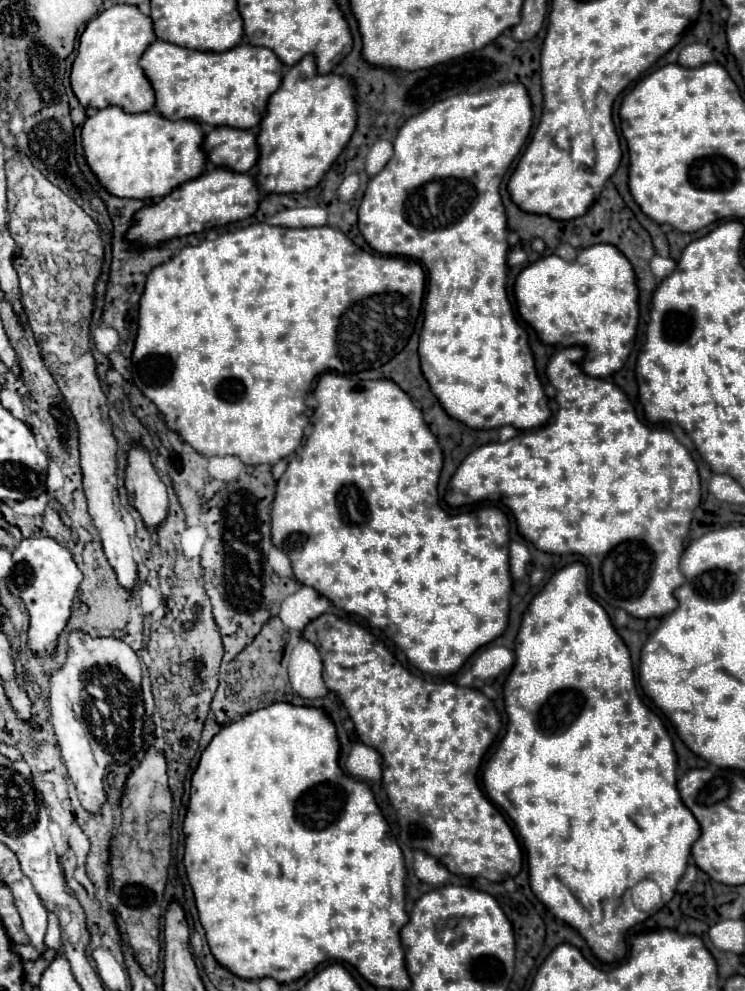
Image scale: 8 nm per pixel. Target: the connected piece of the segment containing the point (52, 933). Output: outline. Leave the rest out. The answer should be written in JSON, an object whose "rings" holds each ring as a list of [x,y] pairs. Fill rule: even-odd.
{"rings":[[[48,913],[48,935],[46,935],[46,947],[56,949],[60,947],[60,923],[54,913]]]}

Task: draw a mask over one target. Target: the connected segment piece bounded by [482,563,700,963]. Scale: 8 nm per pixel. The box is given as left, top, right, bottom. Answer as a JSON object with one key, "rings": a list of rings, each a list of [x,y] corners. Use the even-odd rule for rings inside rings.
{"rings":[[[572,563],[558,571],[546,587],[534,597],[534,601],[528,605],[520,631],[516,635],[516,645],[514,645],[514,655],[516,663],[504,683],[504,705],[508,713],[508,729],[506,735],[502,737],[496,753],[492,759],[486,763],[482,781],[486,795],[504,809],[504,813],[512,819],[526,855],[528,855],[528,873],[530,873],[530,887],[534,895],[552,911],[554,917],[562,919],[566,925],[574,927],[584,939],[590,951],[594,953],[596,959],[602,963],[618,963],[626,955],[626,943],[624,935],[630,927],[636,923],[642,923],[648,919],[648,915],[640,909],[634,907],[632,903],[632,889],[644,879],[652,879],[658,883],[662,889],[662,903],[668,903],[674,897],[676,885],[680,877],[686,871],[688,857],[690,857],[690,847],[700,835],[700,825],[696,823],[694,815],[684,807],[680,801],[678,789],[676,789],[676,753],[672,747],[672,739],[662,723],[662,719],[640,699],[636,685],[634,685],[634,673],[632,673],[632,661],[630,653],[624,645],[624,641],[618,637],[614,631],[606,611],[588,595],[588,585],[586,585],[586,567],[582,563]]]}

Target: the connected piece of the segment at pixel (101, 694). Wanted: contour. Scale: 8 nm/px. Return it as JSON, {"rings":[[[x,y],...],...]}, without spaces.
{"rings":[[[72,633],[68,637],[68,645],[70,645],[70,653],[68,653],[68,659],[66,659],[66,665],[56,671],[52,677],[50,677],[50,709],[52,709],[52,723],[54,723],[54,731],[56,731],[56,737],[58,737],[58,745],[60,745],[60,751],[62,751],[62,757],[64,757],[64,763],[68,767],[68,773],[70,773],[70,779],[74,781],[76,785],[76,791],[78,791],[78,797],[84,805],[86,811],[90,813],[96,813],[104,801],[106,801],[106,793],[104,793],[104,777],[108,773],[108,767],[118,763],[118,765],[128,765],[134,761],[134,755],[142,749],[142,735],[144,735],[144,703],[142,703],[142,691],[140,691],[140,679],[142,679],[142,669],[140,669],[140,661],[136,657],[136,653],[124,643],[124,641],[118,641],[118,639],[94,639],[90,635],[84,635],[84,633]]]}

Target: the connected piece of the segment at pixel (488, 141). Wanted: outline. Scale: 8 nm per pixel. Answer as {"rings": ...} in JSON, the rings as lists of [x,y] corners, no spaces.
{"rings":[[[506,83],[474,95],[458,93],[438,101],[400,127],[394,139],[392,159],[370,179],[358,207],[358,229],[374,251],[412,257],[426,267],[428,293],[418,345],[420,367],[444,411],[472,429],[512,425],[520,431],[530,431],[546,425],[550,419],[548,401],[528,347],[528,333],[514,319],[506,297],[508,229],[498,193],[510,163],[528,139],[530,127],[532,107],[520,83]]]}

